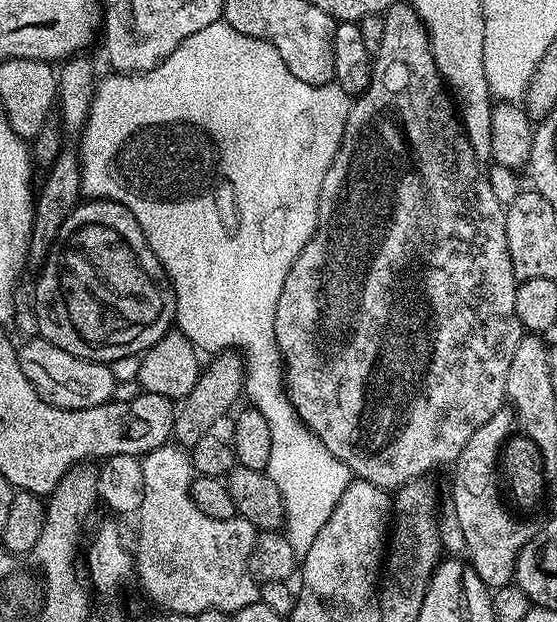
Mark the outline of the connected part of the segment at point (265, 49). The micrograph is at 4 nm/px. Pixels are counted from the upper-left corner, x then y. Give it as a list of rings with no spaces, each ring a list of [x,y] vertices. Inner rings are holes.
[[[218,21],[207,25],[205,29],[199,29],[193,36],[187,37],[150,71],[142,71],[141,74],[109,73],[102,83],[100,80],[93,92],[85,128],[79,136],[82,196],[89,199],[110,199],[113,203],[126,207],[135,217],[135,221],[139,221],[141,232],[145,234],[149,248],[164,267],[165,274],[173,285],[173,294],[177,296],[176,330],[185,334],[193,346],[202,352],[218,353],[236,349],[243,353],[244,394],[247,397],[249,395],[248,402],[251,406],[259,413],[263,413],[263,417],[267,417],[267,425],[271,428],[271,461],[267,473],[271,481],[275,481],[283,497],[285,506],[283,534],[297,557],[305,556],[307,549],[311,549],[319,529],[327,525],[327,517],[331,517],[331,509],[339,505],[339,497],[343,497],[351,481],[351,472],[349,467],[343,465],[343,461],[339,461],[339,457],[335,457],[331,449],[327,449],[327,445],[323,445],[323,441],[319,441],[298,419],[289,400],[289,394],[285,392],[283,364],[275,341],[275,305],[279,305],[279,293],[283,289],[283,281],[287,281],[287,273],[291,265],[299,257],[303,245],[307,245],[307,241],[317,228],[319,222],[317,206],[323,177],[327,177],[327,169],[331,169],[331,161],[335,161],[335,153],[341,144],[350,106],[350,95],[335,81],[322,87],[307,85],[307,81],[299,81],[299,77],[295,77],[295,73],[291,73],[291,69],[283,65],[283,57],[279,57],[279,53],[275,53],[275,49],[267,41],[247,37],[228,27],[224,21]]]

